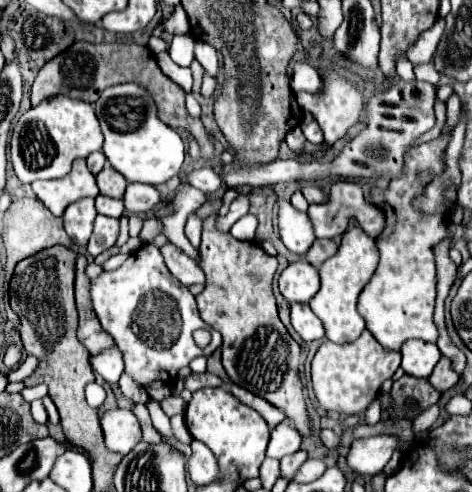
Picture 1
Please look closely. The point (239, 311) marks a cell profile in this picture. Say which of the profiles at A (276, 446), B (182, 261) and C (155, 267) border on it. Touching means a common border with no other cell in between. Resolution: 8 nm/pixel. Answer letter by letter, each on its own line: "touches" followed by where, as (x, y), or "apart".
A: touches (295, 427)
B: touches (202, 270)
C: touches (207, 322)

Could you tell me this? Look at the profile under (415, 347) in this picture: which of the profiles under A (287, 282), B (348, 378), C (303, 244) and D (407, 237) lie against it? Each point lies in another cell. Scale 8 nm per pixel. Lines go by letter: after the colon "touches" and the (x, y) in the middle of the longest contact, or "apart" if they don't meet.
A: apart
B: touches (400, 357)
C: apart
D: touches (417, 339)

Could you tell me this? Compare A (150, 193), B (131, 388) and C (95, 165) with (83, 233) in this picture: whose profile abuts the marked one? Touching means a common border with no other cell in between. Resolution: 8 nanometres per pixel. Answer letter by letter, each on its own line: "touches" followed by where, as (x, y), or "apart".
A: apart
B: apart
C: apart

